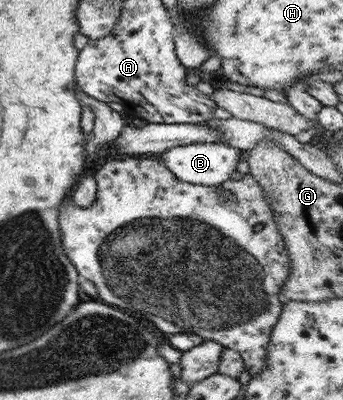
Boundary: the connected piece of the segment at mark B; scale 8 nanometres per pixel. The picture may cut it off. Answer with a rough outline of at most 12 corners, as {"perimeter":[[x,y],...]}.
{"perimeter":[[223,143],[173,146],[159,157],[177,180],[218,186],[239,149]]}

